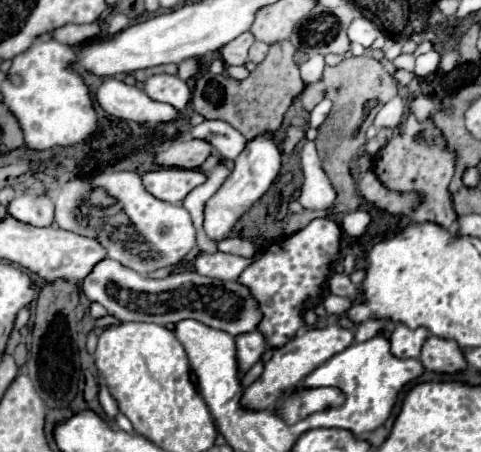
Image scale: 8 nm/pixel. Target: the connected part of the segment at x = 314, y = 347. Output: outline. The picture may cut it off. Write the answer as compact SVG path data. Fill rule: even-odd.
M328 325L322 329L310 329L298 337L294 337L288 345L274 349L274 355L270 361L264 363L264 373L258 381L254 381L240 399L240 405L250 411L264 411L272 407L282 393L286 393L290 387L298 385L306 375L310 375L314 369L318 369L322 363L326 363L332 355L344 351L354 339L354 333L340 327L340 325Z

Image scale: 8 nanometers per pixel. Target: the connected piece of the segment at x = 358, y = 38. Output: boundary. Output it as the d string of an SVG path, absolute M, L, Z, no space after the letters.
M361 16L354 20L350 29L348 27L347 35L351 41L352 55L360 56L382 33L370 19Z

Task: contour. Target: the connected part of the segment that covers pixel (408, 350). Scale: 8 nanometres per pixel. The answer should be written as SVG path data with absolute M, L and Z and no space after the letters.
M398 323L396 329L392 331L392 337L390 337L392 353L400 359L420 357L420 349L426 339L428 339L428 329L424 329L424 327L410 329L404 323Z

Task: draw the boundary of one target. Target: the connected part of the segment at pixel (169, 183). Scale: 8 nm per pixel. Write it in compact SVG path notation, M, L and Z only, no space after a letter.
M160 167L142 177L144 187L166 203L180 203L194 187L206 181L206 175L198 169Z

